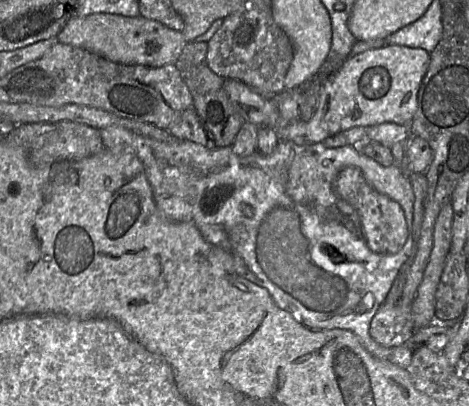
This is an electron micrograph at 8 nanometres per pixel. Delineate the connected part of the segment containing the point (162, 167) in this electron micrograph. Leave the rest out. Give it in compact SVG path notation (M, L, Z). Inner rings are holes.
M109 126L100 129L100 134L104 149L118 152L130 152L139 158L144 166L144 171L151 186L156 206L159 212L165 218L174 222L193 223L207 242L229 252L233 256L236 271L245 279L265 288L279 308L289 312L294 318L308 328L340 328L350 330L359 338L365 349L377 358L388 360L401 368L407 368L411 364L414 353L414 348L412 346L400 345L396 347L383 347L375 342L369 334L371 320L381 304L384 302L395 278L399 273L400 268L407 261L407 259L411 257L413 253L415 253L415 237L413 233L414 192L408 175L404 173L397 164L394 163L390 166L383 166L362 153L359 146L344 145L341 147L328 148L323 144L323 141L305 145L297 145L293 142L279 141L275 150L269 155L262 155L255 151L248 156L238 156L232 151L231 147L216 147L214 149L207 149L200 144L187 140L181 140L176 137L167 142L162 142L135 134L134 132L119 126ZM348 166L355 166L359 168L368 184L374 190L388 196L401 206L408 227L408 238L404 246L397 253L378 254L371 251L363 236L361 222L357 212L350 204L342 200L335 193L333 189L333 182L340 170ZM244 206L251 206L253 208L252 217L247 217L244 215Z

